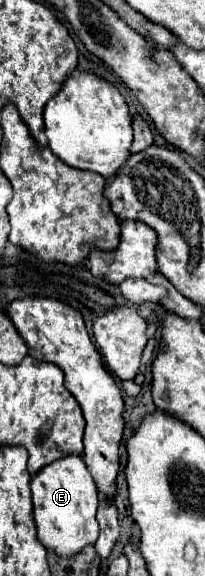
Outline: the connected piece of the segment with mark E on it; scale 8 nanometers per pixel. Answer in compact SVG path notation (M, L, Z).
M66 456L42 468L30 482L32 502L34 502L34 522L38 540L46 550L62 558L72 558L80 554L88 544L98 538L98 492L92 482L90 472L80 456Z

